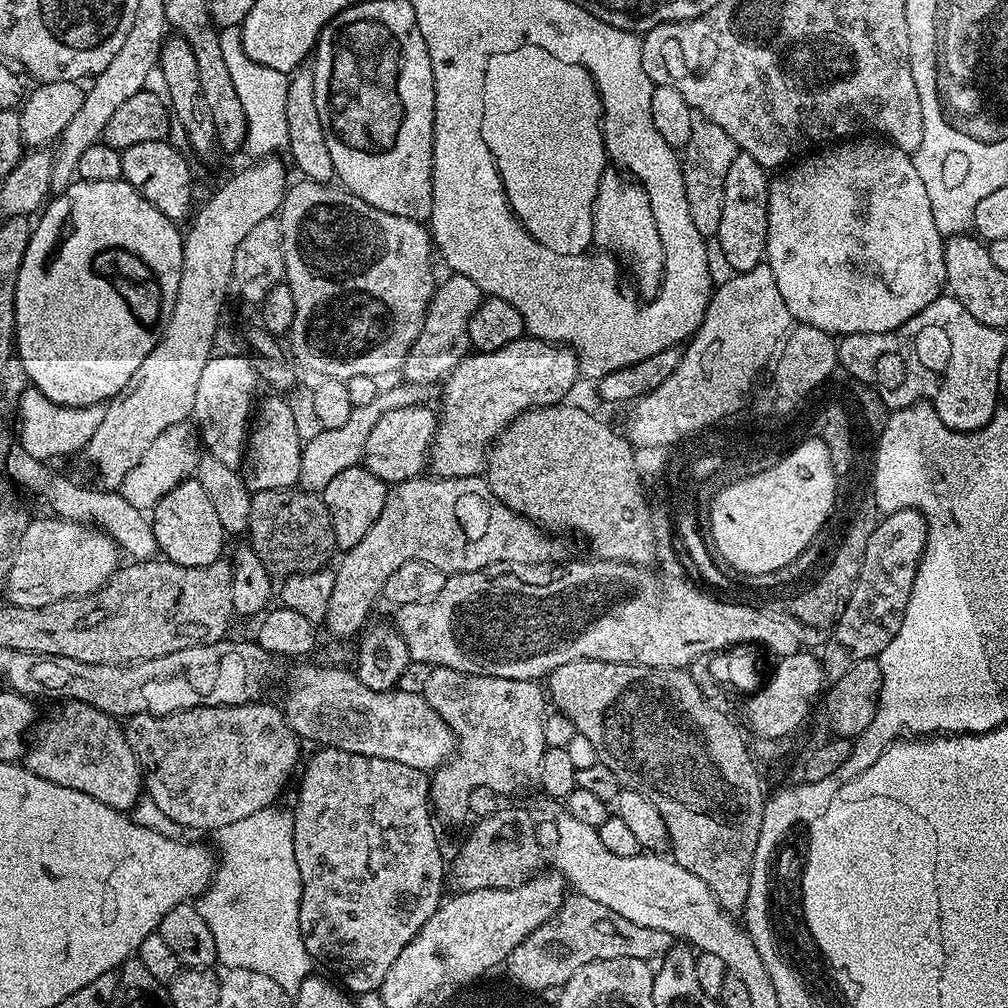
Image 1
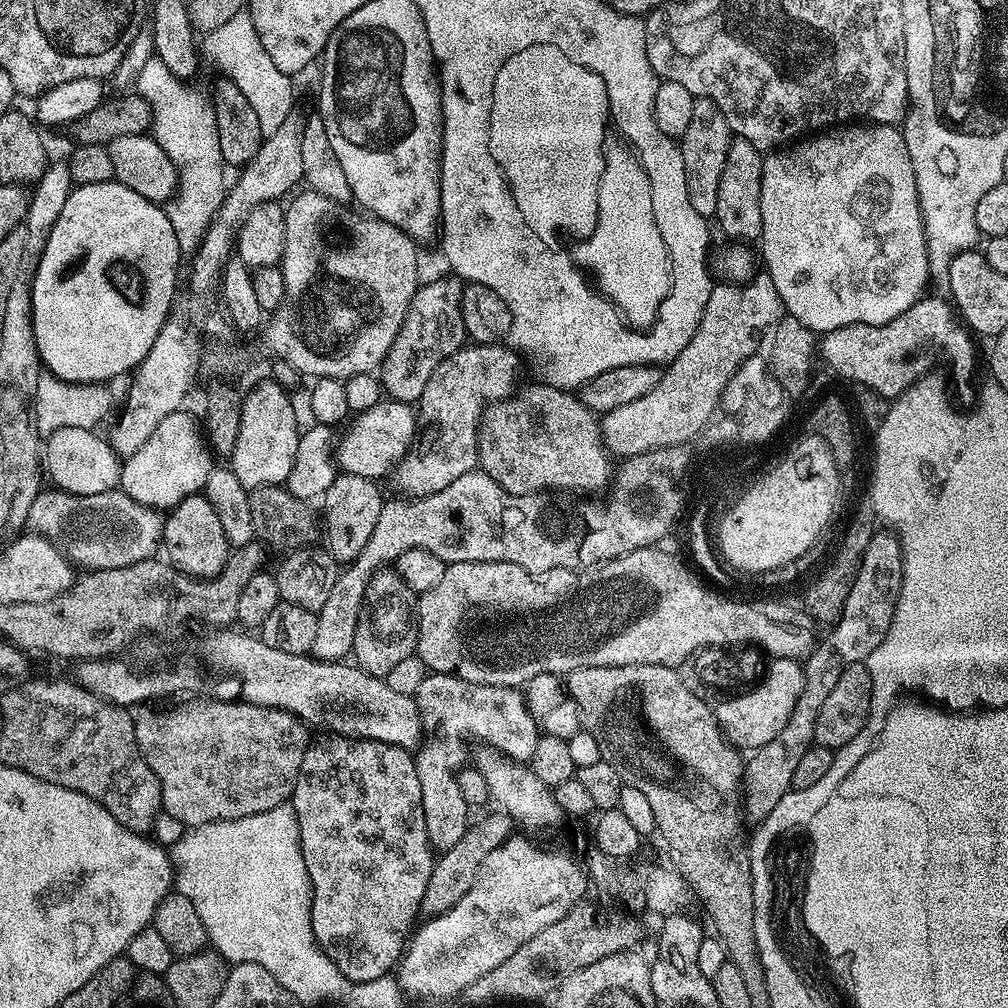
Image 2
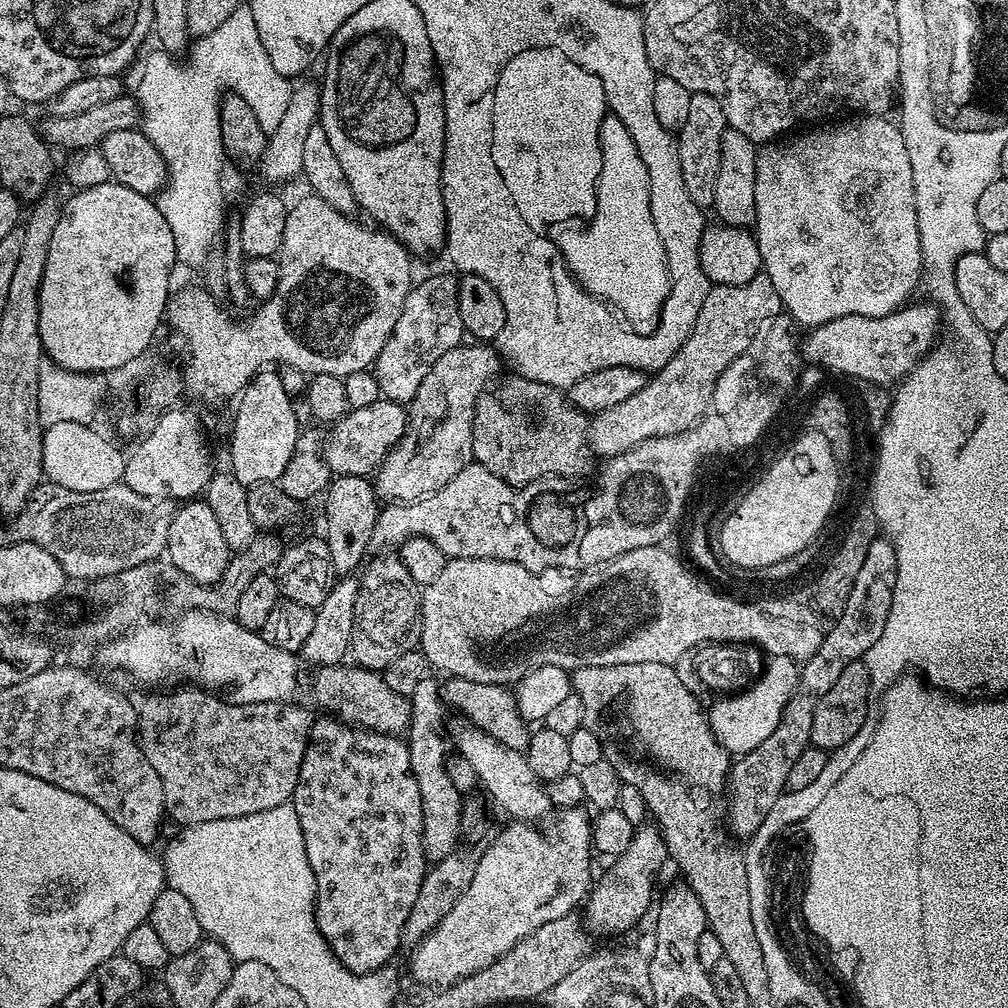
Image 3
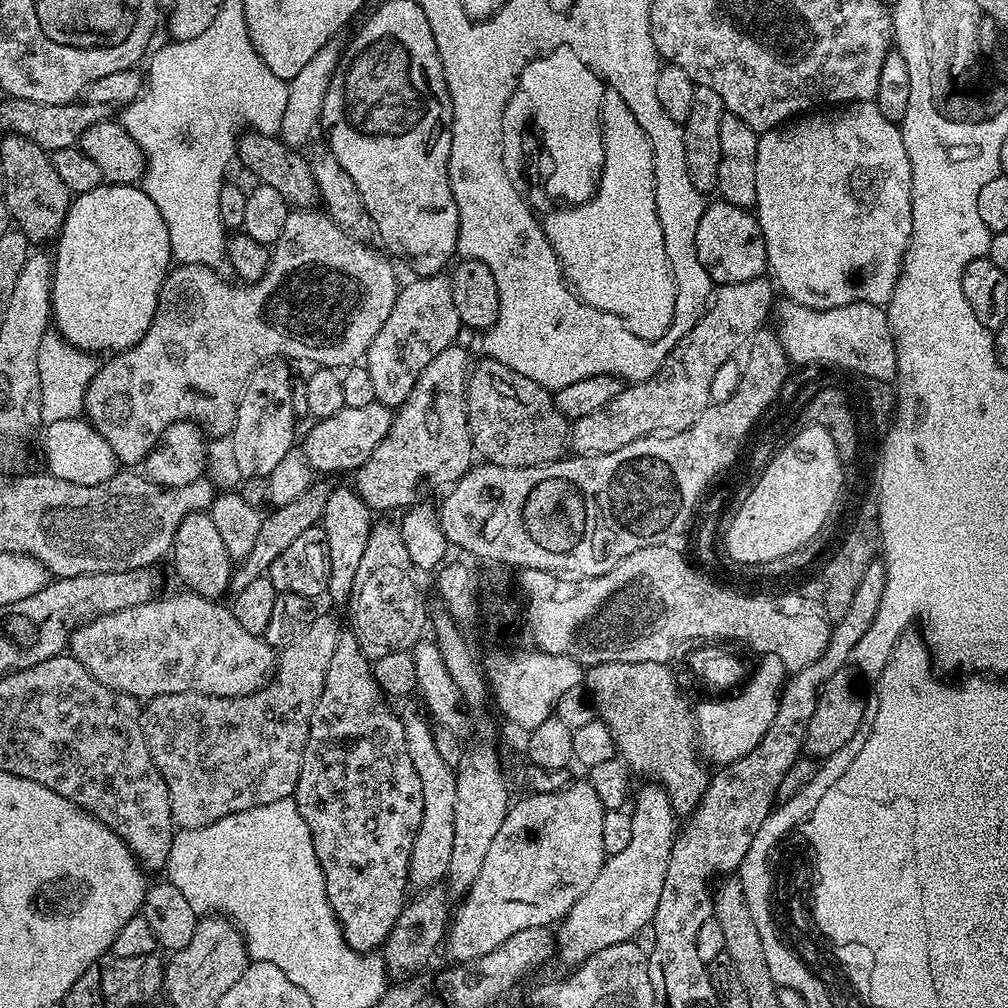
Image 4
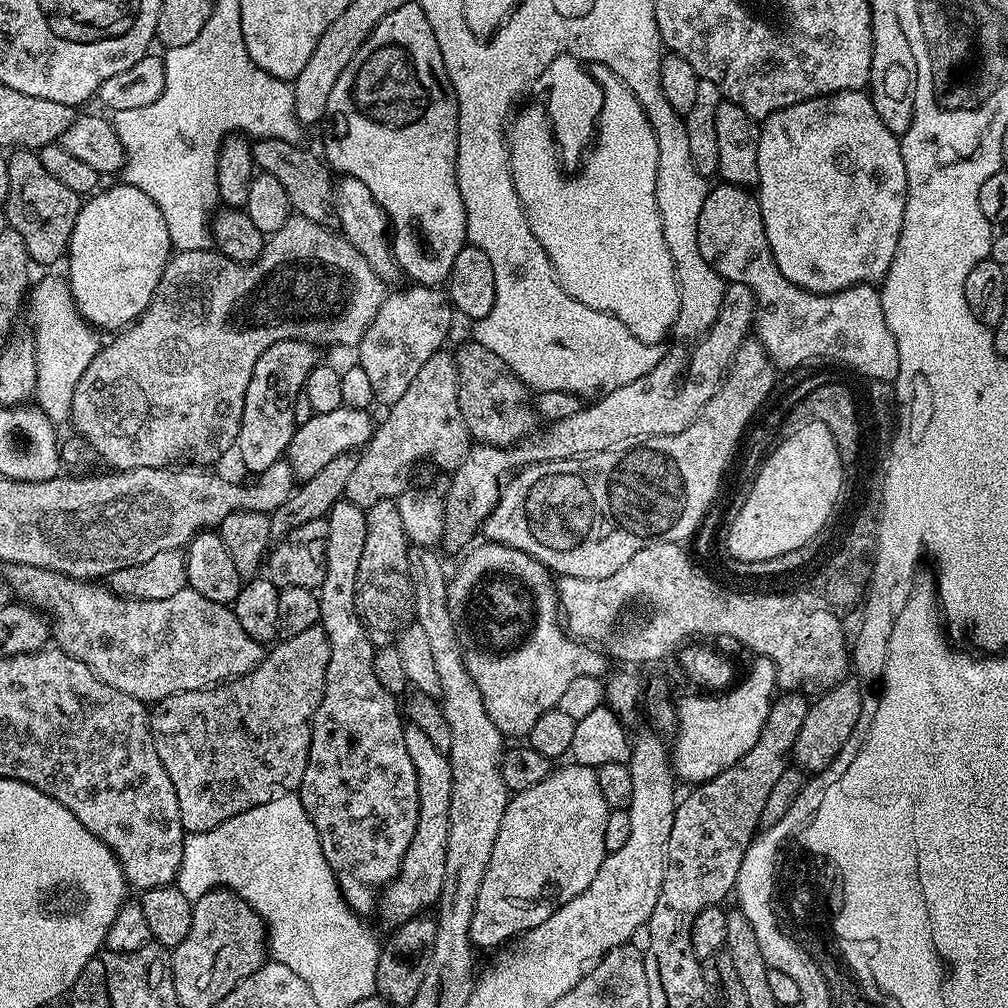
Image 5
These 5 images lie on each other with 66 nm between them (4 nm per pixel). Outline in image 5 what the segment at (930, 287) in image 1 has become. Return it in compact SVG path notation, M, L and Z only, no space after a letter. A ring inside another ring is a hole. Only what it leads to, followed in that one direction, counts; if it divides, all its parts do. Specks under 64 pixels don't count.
M867 91L832 92L829 96L819 96L813 100L798 102L794 106L786 106L782 110L770 114L760 124L758 199L762 222L778 270L782 270L784 277L790 282L794 282L799 288L804 288L808 292L827 294L853 288L855 284L879 285L883 281L884 275L890 270L890 262L894 262L894 250L898 250L898 238L902 234L902 218L906 214L907 197L906 162L902 162L902 150L897 133L891 132L886 126L886 122L882 122L882 118L878 118L878 110L874 110L874 102Z

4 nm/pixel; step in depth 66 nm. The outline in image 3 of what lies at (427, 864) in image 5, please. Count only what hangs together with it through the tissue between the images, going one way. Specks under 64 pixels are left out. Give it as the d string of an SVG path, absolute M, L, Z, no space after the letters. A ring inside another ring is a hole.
M426 678L422 682L418 682L418 687L410 697L410 703L412 705L412 721L408 723L406 740L408 753L410 754L410 766L413 774L416 775L418 790L422 794L422 818L424 819L422 846L424 847L424 859L432 864L437 864L442 862L442 858L446 858L451 852L456 851L461 843L460 824L463 825L465 823L464 804L462 803L461 794L454 788L454 784L450 780L450 775L446 772L446 766L444 765L444 761L450 752L450 740L446 735L446 728L444 732L444 704L440 701L439 686L432 681L432 678Z

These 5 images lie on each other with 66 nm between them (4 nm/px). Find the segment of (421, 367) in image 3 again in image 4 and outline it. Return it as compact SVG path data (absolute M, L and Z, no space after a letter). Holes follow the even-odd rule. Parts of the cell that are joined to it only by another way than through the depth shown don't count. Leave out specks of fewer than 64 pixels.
M447 275L412 278L405 288L403 285L396 293L390 318L382 322L382 330L378 330L374 342L370 342L362 361L372 379L376 403L385 404L393 410L404 404L422 370L426 370L426 366L430 366L430 361L438 358L442 350L457 343L459 332L462 332L462 325L454 306L452 281Z

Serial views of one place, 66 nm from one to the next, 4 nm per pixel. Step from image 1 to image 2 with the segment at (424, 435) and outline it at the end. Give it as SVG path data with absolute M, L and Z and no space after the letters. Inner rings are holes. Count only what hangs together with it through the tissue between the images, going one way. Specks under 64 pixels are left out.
M385 398L378 406L359 413L356 425L338 448L338 464L344 472L379 481L380 476L395 473L418 439L418 412L411 404Z

